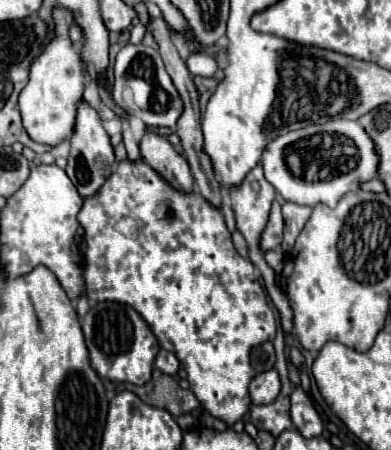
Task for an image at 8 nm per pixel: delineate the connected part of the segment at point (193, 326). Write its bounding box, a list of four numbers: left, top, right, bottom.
[77,159,277,427]

